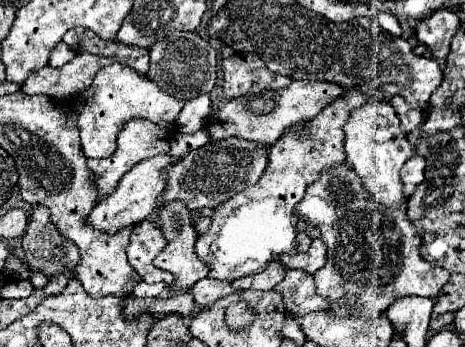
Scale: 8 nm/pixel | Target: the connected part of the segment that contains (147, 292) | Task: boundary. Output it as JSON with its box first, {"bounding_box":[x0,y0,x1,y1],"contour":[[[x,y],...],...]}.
{"bounding_box":[133,281,167,297],"contour":[[[141,281],[133,289],[133,295],[135,297],[159,297],[165,289],[167,289],[167,283],[163,283],[163,281],[159,281],[159,283],[145,283],[145,281]]]}

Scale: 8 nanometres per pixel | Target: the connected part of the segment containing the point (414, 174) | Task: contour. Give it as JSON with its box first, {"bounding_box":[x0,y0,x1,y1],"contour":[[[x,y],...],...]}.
{"bounding_box":[401,153,425,187],"contour":[[[413,153],[413,157],[401,169],[401,181],[407,187],[415,187],[423,181],[423,173],[425,173],[425,157],[421,157],[419,153]]]}

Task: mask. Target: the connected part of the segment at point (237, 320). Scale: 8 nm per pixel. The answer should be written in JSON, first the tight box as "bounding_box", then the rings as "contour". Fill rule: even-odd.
{"bounding_box":[227,301,253,329],"contour":[[[239,301],[239,303],[233,303],[229,305],[227,309],[227,325],[231,329],[243,329],[245,325],[249,325],[249,321],[253,321],[253,311],[247,303]]]}

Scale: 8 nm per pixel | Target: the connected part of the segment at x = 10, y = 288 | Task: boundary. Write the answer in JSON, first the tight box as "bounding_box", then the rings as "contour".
{"bounding_box":[1,281,33,297],"contour":[[[13,281],[1,291],[1,297],[29,297],[33,293],[33,285],[27,281]]]}

